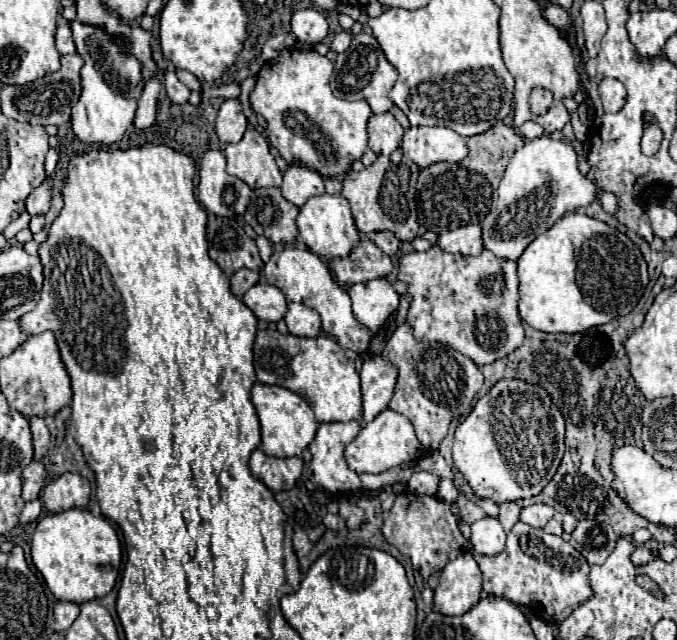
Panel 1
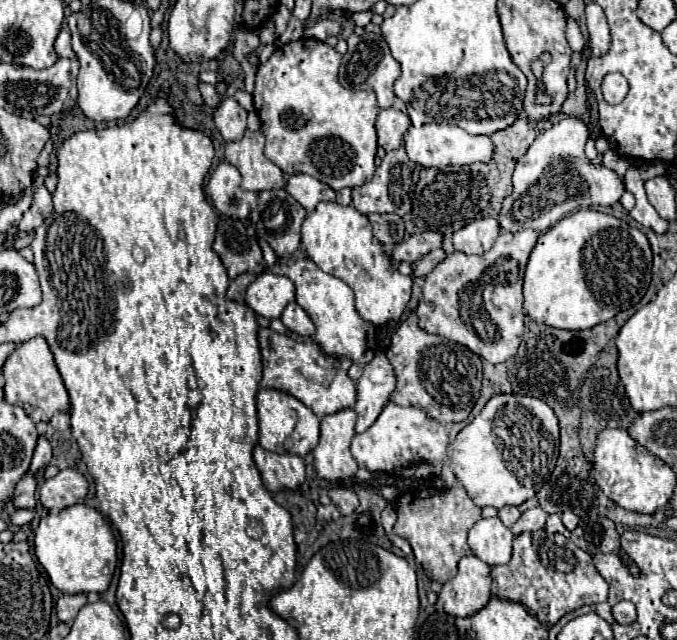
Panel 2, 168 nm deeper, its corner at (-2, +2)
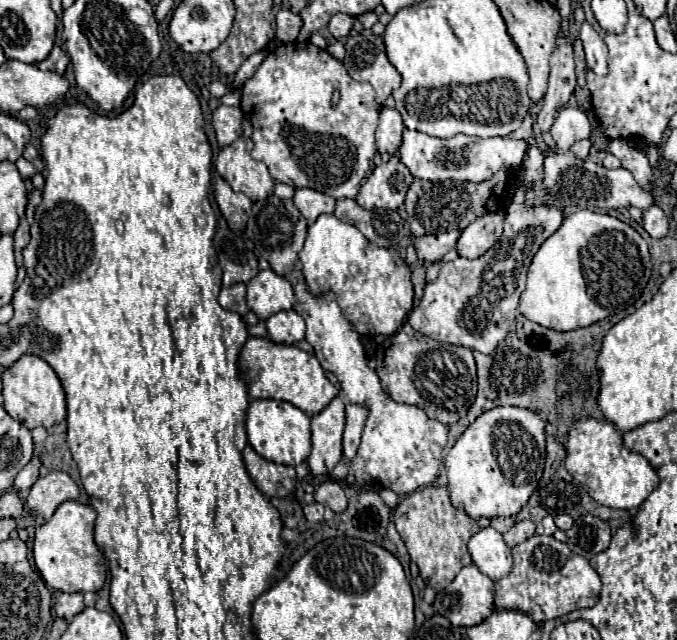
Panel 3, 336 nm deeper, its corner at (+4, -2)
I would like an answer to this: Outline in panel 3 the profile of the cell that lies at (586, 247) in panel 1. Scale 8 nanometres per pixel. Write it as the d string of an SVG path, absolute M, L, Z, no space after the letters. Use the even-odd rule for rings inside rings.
M588 209L576 211L564 219L562 227L552 237L548 237L534 255L518 311L526 319L554 331L572 331L588 327L634 305L640 299L650 279L650 273L652 261L648 253L648 243L640 237L636 229L606 213L594 213Z

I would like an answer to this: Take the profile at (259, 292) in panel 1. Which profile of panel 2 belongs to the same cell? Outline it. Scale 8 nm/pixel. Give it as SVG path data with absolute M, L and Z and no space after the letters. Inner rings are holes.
M262 273L246 289L246 305L266 319L280 317L290 301L294 301L294 283L288 277Z

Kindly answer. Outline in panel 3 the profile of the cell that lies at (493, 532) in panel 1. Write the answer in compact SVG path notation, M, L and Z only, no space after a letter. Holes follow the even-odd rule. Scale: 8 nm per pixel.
M488 527L476 533L470 539L468 549L472 553L474 565L492 581L498 581L512 571L510 547L504 543L502 533L498 533L496 529Z

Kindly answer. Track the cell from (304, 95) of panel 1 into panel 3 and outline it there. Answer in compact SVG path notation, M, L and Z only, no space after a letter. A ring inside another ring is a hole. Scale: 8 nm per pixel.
M286 43L274 49L258 71L244 83L240 107L254 127L252 157L266 163L274 181L292 185L296 189L310 187L334 199L356 197L362 183L370 177L370 161L376 155L374 129L380 115L376 93L372 85L354 81L344 65L328 51L312 43Z

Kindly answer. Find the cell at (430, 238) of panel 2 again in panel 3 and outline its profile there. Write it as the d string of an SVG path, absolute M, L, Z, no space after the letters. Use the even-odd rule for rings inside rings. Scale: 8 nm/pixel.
M448 231L448 233L428 235L428 237L416 239L416 249L418 249L420 261L422 263L440 261L450 249L456 247L458 237L460 237L460 231Z

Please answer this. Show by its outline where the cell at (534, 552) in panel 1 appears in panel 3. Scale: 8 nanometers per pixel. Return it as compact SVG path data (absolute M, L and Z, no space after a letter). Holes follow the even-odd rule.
M534 535L528 541L512 549L514 567L510 575L496 581L496 609L518 609L534 619L534 623L544 623L568 615L576 609L596 605L600 597L600 577L584 557L576 557L566 543L554 537Z

